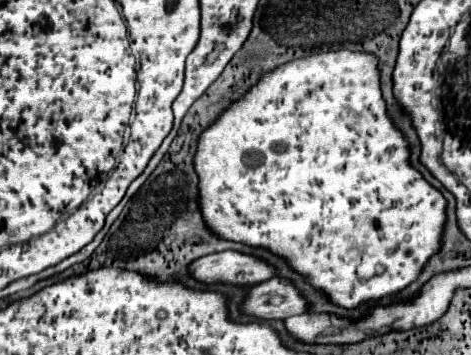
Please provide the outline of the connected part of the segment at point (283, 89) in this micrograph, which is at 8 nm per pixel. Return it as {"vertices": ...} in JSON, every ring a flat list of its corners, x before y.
{"vertices":[[331,51,331,53,315,53,309,57,293,59,287,65,265,73,257,85,253,85,243,97,231,101,223,113,205,129,197,141,197,153,193,157,195,173,199,177,199,209,205,221,205,227,215,233,219,239,237,241,249,247,261,247,271,251,273,255,287,261,291,271,305,277,313,291,323,293,325,299,347,311,355,311,359,307,369,307,383,297,397,295,407,289,413,281,419,279,427,261,441,251,443,233,447,225,447,199,439,189,435,189,429,181,425,181,423,173,411,165,411,147,403,137,401,129,395,127,391,115,387,113,387,103,381,93,381,69,379,57,367,51]]}

